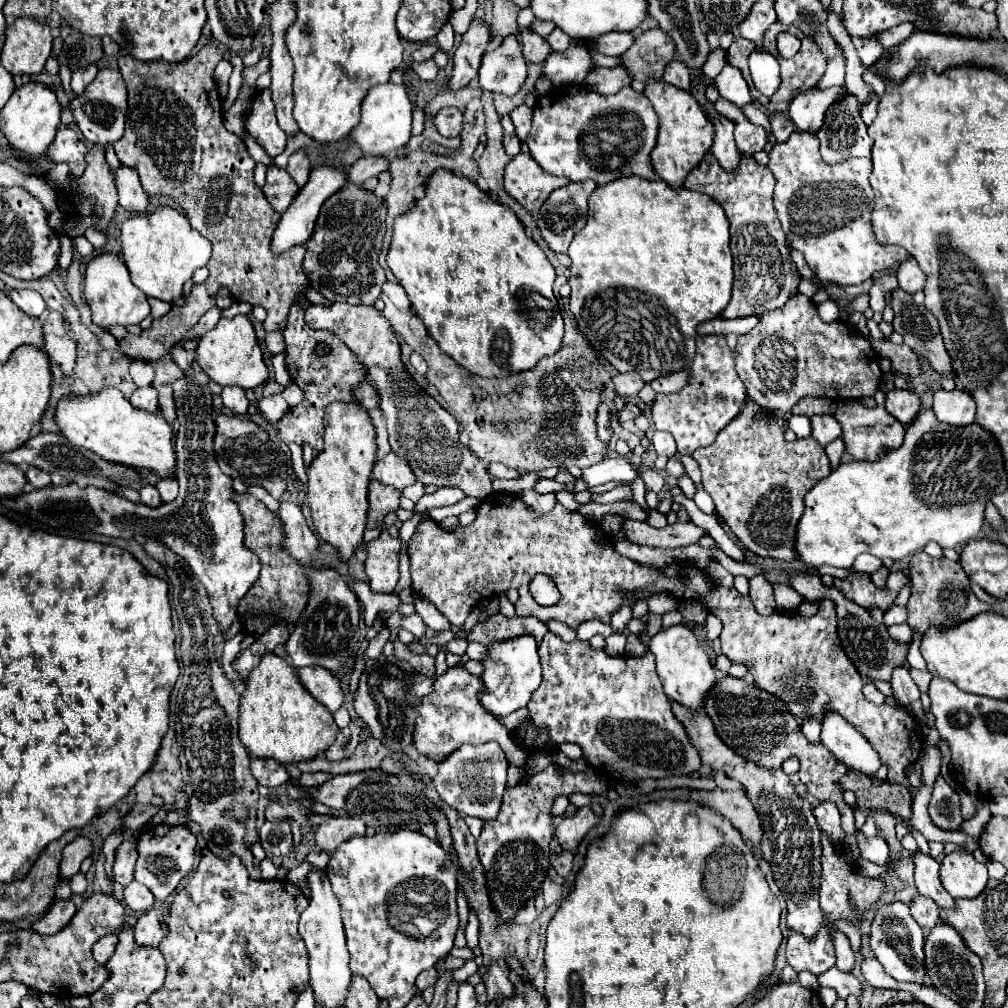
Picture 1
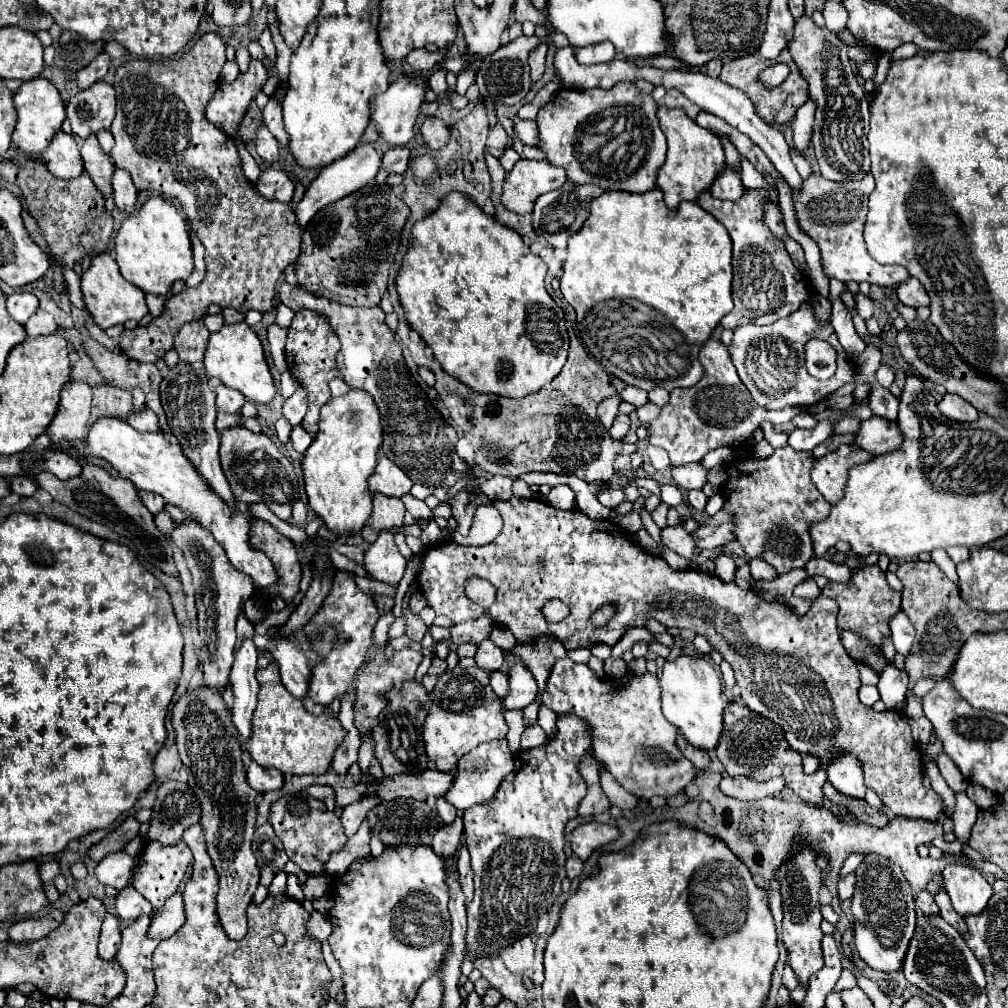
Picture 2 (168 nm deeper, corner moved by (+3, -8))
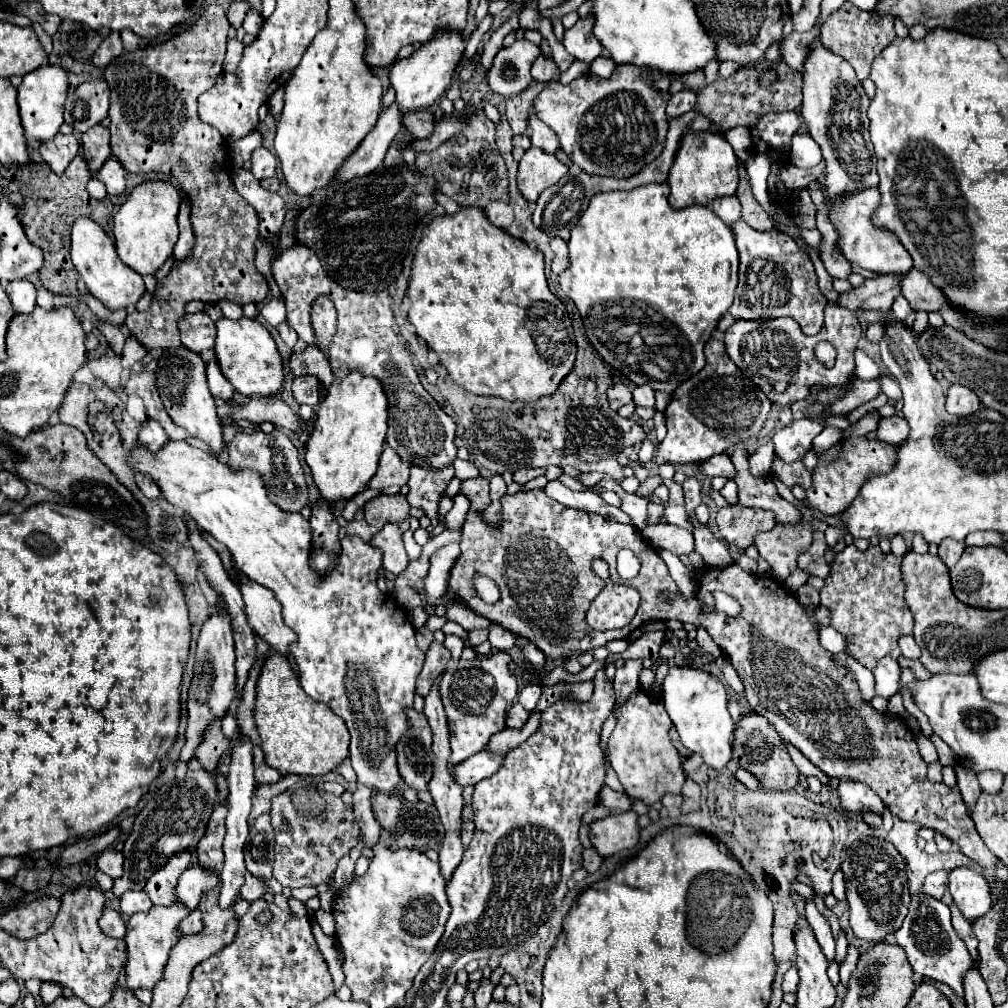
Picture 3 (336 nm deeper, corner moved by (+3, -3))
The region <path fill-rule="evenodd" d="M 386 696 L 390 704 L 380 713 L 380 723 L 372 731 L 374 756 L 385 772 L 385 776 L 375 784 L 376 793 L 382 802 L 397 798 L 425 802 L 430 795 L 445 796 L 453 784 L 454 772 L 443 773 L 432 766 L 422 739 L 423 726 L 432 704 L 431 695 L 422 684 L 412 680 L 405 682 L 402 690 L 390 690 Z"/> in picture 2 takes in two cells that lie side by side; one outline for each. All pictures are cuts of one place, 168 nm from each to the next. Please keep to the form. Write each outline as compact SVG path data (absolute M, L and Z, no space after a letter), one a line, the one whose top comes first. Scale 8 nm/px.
M412 680L403 684L402 690L390 690L386 694L390 704L379 715L378 727L372 731L374 756L378 759L385 776L401 774L418 775L432 767L422 739L423 726L431 708L431 695L422 684Z
M432 766L418 775L383 776L379 783L375 784L375 791L382 802L397 798L425 802L430 795L445 796L453 781L454 772L443 773Z

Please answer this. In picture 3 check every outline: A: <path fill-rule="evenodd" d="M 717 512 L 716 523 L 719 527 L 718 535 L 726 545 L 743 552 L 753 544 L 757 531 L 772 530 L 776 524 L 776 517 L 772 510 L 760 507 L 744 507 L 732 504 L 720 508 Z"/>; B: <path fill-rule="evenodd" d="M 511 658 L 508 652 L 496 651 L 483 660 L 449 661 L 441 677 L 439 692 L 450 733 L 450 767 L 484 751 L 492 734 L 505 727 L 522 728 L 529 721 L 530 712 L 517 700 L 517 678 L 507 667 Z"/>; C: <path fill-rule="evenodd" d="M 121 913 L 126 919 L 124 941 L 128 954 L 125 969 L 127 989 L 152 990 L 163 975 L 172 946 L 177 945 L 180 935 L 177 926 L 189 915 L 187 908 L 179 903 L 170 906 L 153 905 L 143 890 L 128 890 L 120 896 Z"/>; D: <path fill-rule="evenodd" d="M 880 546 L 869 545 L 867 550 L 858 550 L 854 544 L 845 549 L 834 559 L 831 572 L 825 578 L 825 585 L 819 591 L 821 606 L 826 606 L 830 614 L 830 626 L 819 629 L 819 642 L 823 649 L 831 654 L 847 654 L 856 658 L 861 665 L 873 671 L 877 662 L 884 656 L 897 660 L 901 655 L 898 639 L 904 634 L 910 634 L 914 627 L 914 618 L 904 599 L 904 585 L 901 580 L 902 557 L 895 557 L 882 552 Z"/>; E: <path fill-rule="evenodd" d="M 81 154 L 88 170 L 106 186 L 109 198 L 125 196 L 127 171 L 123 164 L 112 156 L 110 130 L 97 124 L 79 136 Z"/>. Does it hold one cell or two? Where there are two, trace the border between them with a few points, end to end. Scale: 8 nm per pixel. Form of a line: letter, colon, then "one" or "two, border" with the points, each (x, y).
A: one
B: two, border (517, 700), (506, 711), (504, 717), (506, 726)
C: two, border (153, 905), (144, 911), (133, 913), (126, 919)
D: two, border (830, 626), (832, 625), (844, 637), (850, 654)
E: two, border (111, 155), (96, 173), (96, 177)

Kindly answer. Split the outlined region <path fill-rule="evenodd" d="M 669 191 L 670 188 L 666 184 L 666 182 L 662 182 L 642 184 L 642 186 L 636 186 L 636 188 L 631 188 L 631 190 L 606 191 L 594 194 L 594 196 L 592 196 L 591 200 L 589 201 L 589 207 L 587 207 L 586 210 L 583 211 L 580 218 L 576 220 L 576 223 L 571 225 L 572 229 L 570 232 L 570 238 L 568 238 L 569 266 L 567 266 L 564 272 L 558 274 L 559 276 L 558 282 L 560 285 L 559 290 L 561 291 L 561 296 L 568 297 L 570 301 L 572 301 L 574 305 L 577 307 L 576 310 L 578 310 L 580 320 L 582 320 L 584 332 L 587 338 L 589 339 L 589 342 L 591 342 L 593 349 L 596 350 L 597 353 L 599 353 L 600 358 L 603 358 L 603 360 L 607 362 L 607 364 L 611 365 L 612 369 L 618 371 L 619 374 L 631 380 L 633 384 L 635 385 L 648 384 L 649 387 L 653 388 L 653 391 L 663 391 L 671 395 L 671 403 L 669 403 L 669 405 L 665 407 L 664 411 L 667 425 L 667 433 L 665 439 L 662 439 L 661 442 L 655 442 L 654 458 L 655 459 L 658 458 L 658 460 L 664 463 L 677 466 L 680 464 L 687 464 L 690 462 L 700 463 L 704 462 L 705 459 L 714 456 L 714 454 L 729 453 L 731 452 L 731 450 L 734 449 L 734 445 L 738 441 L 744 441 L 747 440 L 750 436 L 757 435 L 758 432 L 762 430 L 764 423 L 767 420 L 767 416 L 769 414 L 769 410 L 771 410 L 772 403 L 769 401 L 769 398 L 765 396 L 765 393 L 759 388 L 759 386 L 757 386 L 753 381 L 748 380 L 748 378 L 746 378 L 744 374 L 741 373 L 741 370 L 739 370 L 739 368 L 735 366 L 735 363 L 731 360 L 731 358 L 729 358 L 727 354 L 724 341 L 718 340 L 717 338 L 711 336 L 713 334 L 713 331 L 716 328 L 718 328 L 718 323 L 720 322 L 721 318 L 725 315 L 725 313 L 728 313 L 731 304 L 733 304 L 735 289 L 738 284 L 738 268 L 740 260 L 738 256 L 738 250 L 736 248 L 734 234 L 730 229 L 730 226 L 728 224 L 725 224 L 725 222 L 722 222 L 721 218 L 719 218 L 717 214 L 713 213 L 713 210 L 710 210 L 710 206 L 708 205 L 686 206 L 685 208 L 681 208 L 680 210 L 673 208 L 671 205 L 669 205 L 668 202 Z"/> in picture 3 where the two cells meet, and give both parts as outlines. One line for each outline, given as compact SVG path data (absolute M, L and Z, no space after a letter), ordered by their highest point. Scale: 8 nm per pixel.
M666 182L642 184L631 190L606 191L594 194L589 201L589 207L581 214L576 223L571 225L568 238L569 266L558 274L561 296L568 297L577 307L584 332L593 349L599 353L612 369L625 376L635 385L648 384L653 391L663 391L672 395L679 384L685 379L698 374L706 366L704 354L705 343L718 328L721 318L728 313L734 301L735 289L738 284L738 268L740 264L734 234L728 224L721 221L710 206L694 205L677 210L669 205L670 188Z
M711 337L705 343L706 366L685 382L679 384L671 395L671 403L665 407L667 425L665 439L655 442L654 458L674 466L690 462L700 463L714 454L729 453L735 443L747 440L762 430L772 403L753 381L748 380L729 358L724 341Z

